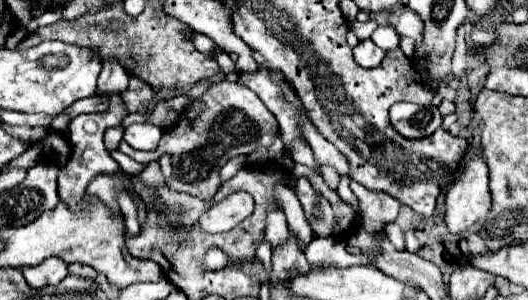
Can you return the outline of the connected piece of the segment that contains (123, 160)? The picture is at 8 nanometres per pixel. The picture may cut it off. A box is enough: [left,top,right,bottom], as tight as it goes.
[111,150,143,174]

